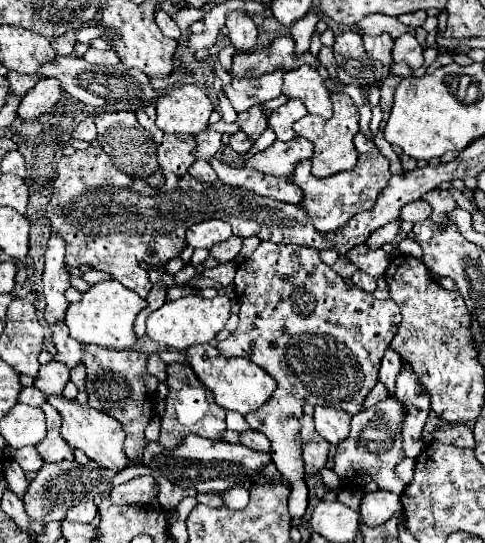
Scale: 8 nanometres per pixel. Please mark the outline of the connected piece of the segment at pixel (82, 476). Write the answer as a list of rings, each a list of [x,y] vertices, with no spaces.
[[[92,460],[88,464],[78,462],[60,462],[60,464],[44,464],[34,478],[30,480],[26,494],[24,494],[24,510],[30,520],[48,524],[52,520],[64,520],[64,514],[70,506],[78,504],[78,500],[106,494],[106,470]]]

